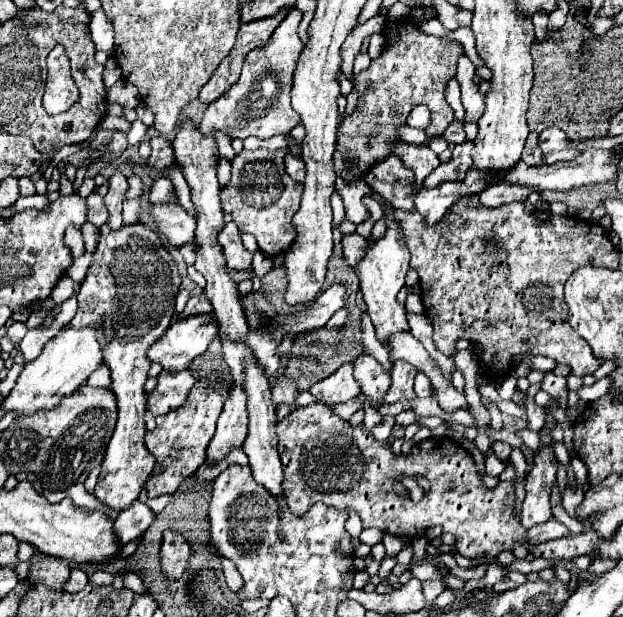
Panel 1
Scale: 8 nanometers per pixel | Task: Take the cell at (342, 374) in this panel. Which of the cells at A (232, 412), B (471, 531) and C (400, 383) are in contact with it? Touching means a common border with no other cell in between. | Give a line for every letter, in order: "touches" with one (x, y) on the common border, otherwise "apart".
A: apart
B: touches (325, 403)
C: apart

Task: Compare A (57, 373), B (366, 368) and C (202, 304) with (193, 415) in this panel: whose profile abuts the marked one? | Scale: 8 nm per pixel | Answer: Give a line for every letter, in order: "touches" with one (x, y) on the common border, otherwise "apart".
A: apart
B: apart
C: apart

